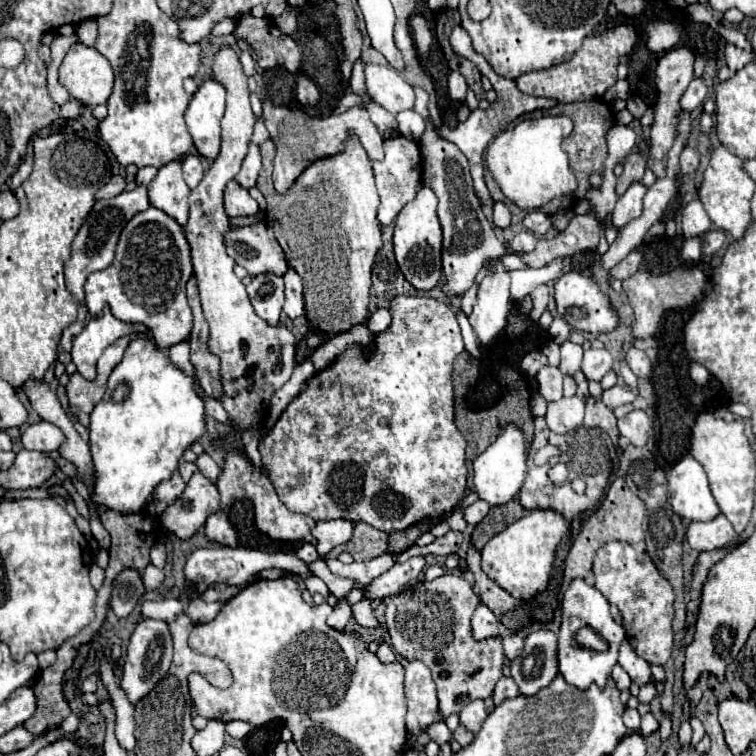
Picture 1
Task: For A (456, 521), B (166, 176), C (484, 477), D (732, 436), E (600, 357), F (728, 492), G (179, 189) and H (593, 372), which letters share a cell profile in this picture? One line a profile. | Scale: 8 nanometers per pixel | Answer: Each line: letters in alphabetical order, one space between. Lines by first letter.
A
B G
C
D F
E H

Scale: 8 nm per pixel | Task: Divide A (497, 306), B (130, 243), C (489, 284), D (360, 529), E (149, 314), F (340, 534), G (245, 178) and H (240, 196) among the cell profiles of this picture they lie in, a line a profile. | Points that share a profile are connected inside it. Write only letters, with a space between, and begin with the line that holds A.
A C
B E
D
F
G
H

